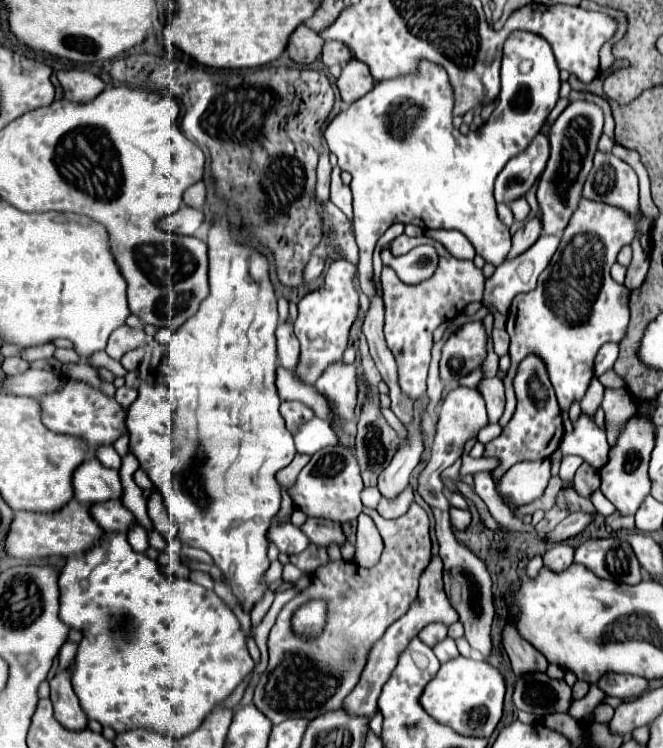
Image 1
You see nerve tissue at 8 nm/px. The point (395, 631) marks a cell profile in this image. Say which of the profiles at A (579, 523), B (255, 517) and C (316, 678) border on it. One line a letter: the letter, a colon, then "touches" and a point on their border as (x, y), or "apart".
A: apart
B: apart
C: touches (385, 631)

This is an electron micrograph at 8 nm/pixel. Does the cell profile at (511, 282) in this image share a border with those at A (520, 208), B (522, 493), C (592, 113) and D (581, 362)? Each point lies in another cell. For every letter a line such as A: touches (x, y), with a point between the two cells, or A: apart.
A: apart
B: apart
C: touches (550, 234)
D: touches (542, 271)

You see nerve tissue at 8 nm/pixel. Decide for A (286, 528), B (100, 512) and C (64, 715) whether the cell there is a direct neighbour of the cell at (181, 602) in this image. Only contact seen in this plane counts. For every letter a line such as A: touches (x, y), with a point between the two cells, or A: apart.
A: apart
B: touches (117, 532)
C: touches (76, 695)

